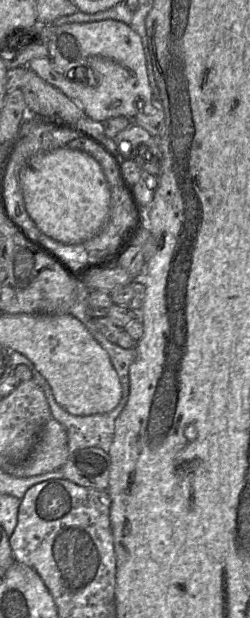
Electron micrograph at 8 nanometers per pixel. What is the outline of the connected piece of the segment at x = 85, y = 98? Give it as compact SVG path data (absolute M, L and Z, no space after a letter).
M121 21L52 25L47 56L30 60L27 67L78 104L94 121L104 122L119 116L133 119L139 112L153 110L141 38Z

